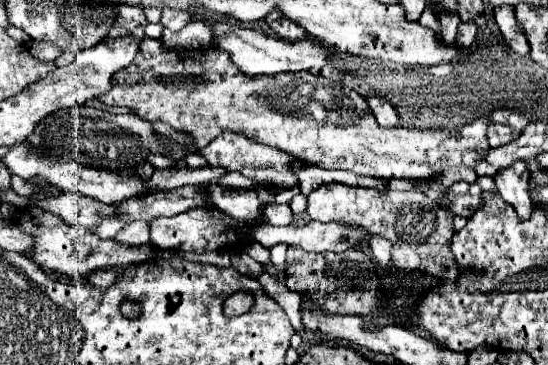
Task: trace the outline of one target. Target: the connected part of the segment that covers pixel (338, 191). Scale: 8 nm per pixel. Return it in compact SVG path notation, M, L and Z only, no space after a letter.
M342 183L320 185L308 195L308 215L314 221L344 221L348 225L360 225L370 233L382 235L392 241L392 265L398 271L426 271L438 279L454 281L460 267L450 253L450 239L454 235L454 215L448 209L436 205L422 191L386 191L348 187Z

